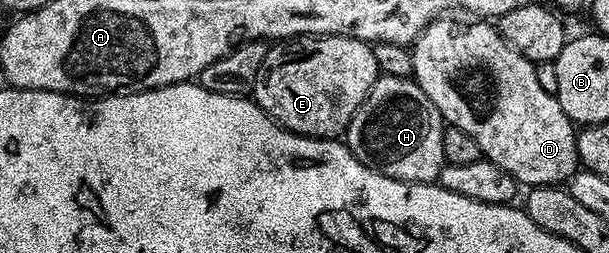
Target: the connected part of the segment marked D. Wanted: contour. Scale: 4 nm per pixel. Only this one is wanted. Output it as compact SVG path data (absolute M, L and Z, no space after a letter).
M444 16L439 20L430 23L422 34L419 34L411 47L412 56L412 72L411 77L422 90L426 92L426 96L430 96L430 100L434 100L434 104L438 108L438 112L444 118L445 123L449 126L457 126L462 128L462 132L466 132L466 136L474 136L474 140L478 140L478 148L481 155L488 161L498 164L498 168L502 168L506 172L510 172L510 176L516 179L517 183L523 184L525 187L534 186L560 186L567 183L568 179L576 173L581 165L578 156L578 148L576 147L577 127L566 116L566 112L562 112L562 104L558 104L555 94L546 92L546 88L542 88L542 84L538 84L538 76L536 75L536 63L532 62L526 56L522 56L511 44L502 37L499 29L491 21L488 20L468 20L472 22L451 22L451 17Z

